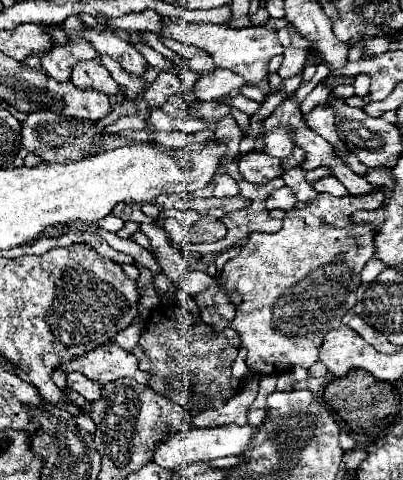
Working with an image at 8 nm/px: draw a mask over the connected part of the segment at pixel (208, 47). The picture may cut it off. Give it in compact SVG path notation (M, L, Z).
M178 17L166 19L164 25L166 25L162 29L164 37L172 37L172 39L178 39L178 41L182 41L186 45L194 45L194 47L204 49L214 59L216 67L230 69L232 73L244 77L250 87L260 89L264 95L272 95L272 93L282 91L284 85L280 85L278 89L270 87L268 71L266 71L266 63L284 51L283 46L276 39L276 31L260 29L260 27L254 27L254 25L244 27L244 29L232 29L228 25L198 25L198 23L182 21Z

